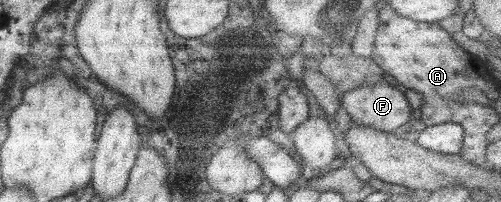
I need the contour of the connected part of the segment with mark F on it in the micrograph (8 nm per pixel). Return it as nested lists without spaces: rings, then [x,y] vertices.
[[[385,81],[372,85],[362,84],[353,90],[344,92],[339,100],[341,107],[350,117],[350,122],[358,124],[359,127],[365,127],[365,129],[394,133],[410,120],[412,109],[408,106],[404,93]]]

